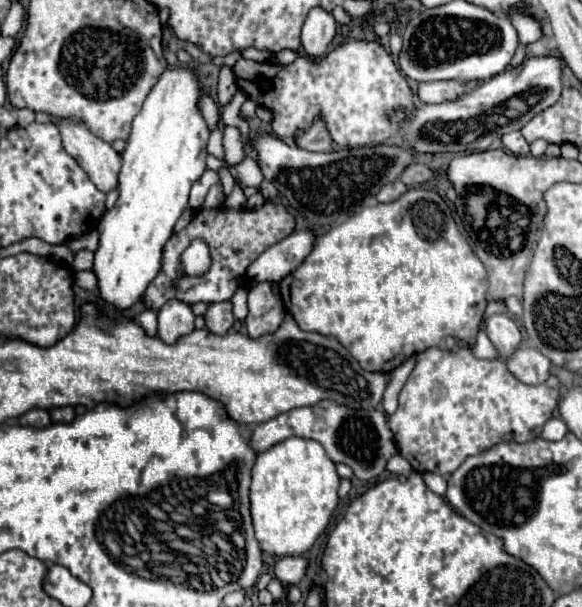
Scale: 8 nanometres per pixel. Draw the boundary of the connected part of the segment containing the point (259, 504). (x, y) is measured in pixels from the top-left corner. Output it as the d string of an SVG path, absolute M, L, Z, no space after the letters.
M294 437L262 451L252 469L250 485L252 521L262 551L276 557L306 553L338 505L338 483L336 465L318 441Z

